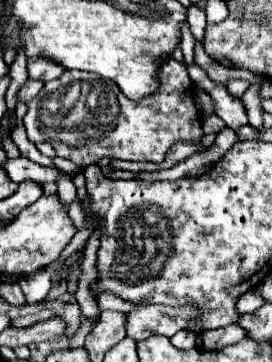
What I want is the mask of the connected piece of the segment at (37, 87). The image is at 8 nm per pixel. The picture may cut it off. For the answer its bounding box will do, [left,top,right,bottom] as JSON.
[17,81,43,101]

